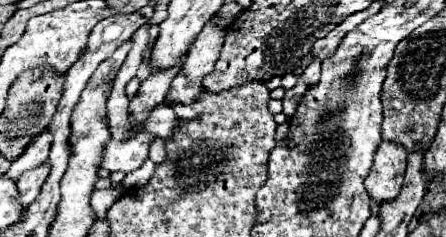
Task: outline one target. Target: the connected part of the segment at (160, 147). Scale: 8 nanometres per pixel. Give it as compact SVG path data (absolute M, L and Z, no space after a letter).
M155 139L153 147L149 147L149 159L153 163L161 163L165 159L165 141L163 139Z

